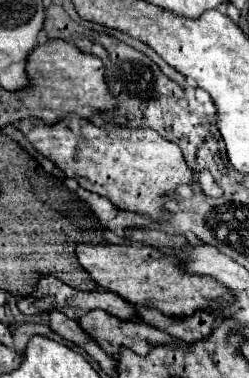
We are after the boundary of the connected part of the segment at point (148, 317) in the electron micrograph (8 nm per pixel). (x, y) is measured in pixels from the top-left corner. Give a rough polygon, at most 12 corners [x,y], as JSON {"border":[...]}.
{"border":[[136,307],[144,323],[164,329],[186,343],[206,339],[216,317],[198,311],[192,317],[168,317]]}

